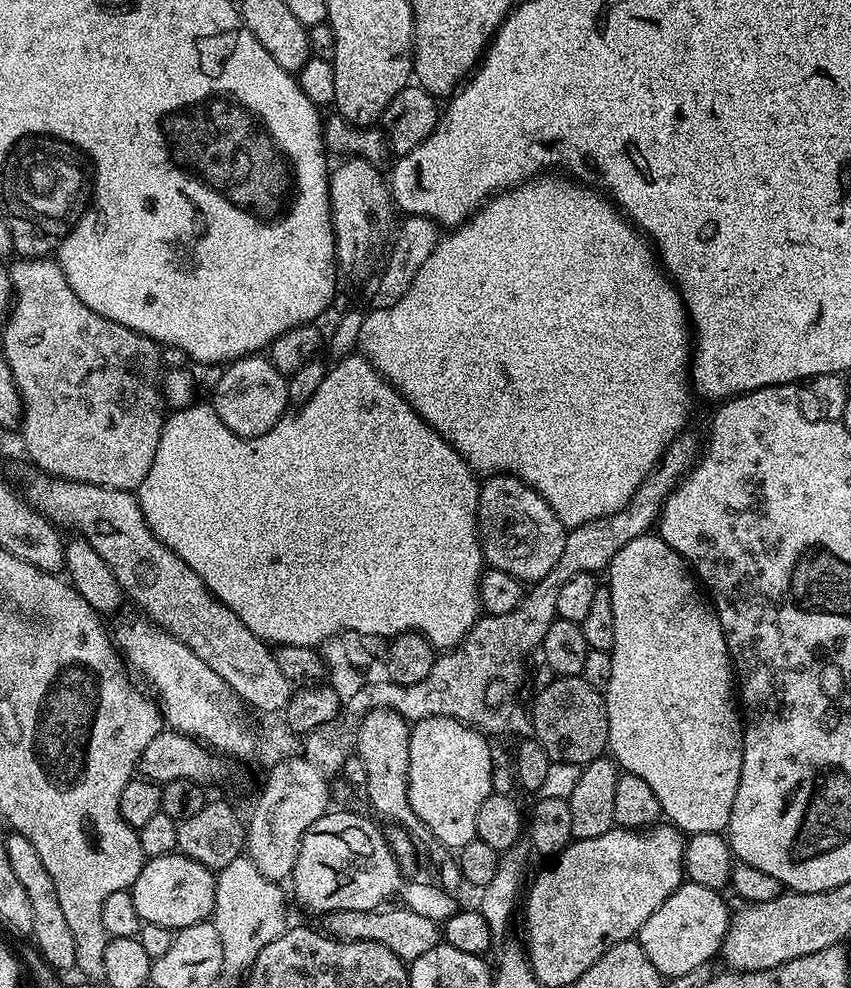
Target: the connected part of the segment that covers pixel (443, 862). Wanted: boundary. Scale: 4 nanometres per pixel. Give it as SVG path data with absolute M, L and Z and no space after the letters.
M375 708L361 718L360 726L354 732L354 752L362 758L366 766L366 786L362 790L363 795L368 795L368 804L377 812L375 815L381 821L389 820L387 822L389 825L404 829L419 851L421 848L434 863L440 864L441 889L461 887L459 863L455 859L448 860L449 849L438 843L434 834L430 834L430 830L426 830L426 826L418 818L418 814L414 814L408 801L409 731L409 721L402 719L397 712L391 712L389 708Z

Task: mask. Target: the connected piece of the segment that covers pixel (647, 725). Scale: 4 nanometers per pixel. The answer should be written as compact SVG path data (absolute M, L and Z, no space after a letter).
M658 534L634 537L614 555L606 569L606 576L608 576L606 586L610 590L610 606L614 606L614 646L611 650L610 682L602 692L604 705L608 711L607 751L623 771L638 774L638 778L642 778L650 786L650 790L654 790L654 798L658 798L663 819L672 827L680 829L685 834L723 833L730 822L730 810L734 806L734 794L738 794L738 782L742 774L744 725L742 712L738 707L738 696L734 691L732 657L728 654L728 643L720 619L706 599L688 561L683 560Z

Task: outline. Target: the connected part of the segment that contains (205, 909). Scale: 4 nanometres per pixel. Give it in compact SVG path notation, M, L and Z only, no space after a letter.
M153 856L145 859L130 891L134 910L138 910L141 922L179 930L211 917L216 893L216 872L189 856Z

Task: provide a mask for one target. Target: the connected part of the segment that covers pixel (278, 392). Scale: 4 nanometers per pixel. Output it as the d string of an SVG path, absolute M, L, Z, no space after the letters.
M264 354L244 356L233 360L216 380L210 403L212 411L230 430L239 436L261 436L270 431L289 411L288 382L285 373L272 365Z

